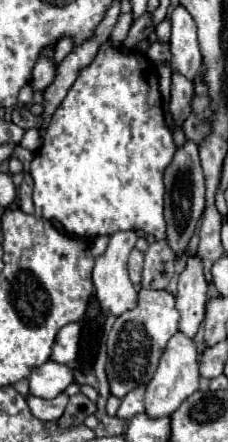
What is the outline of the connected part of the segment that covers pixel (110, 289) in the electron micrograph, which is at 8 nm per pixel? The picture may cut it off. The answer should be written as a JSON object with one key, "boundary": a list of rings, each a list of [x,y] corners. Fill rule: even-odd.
{"boundary":[[[118,231],[118,233],[110,235],[110,241],[108,241],[106,251],[104,251],[100,257],[96,257],[92,281],[94,281],[94,289],[96,289],[96,297],[98,297],[98,301],[100,301],[100,307],[102,307],[106,313],[122,315],[124,311],[136,307],[138,291],[136,291],[136,287],[132,285],[132,281],[130,281],[130,277],[128,277],[128,269],[126,269],[128,255],[130,255],[130,251],[134,249],[136,239],[138,239],[136,231]]]}

